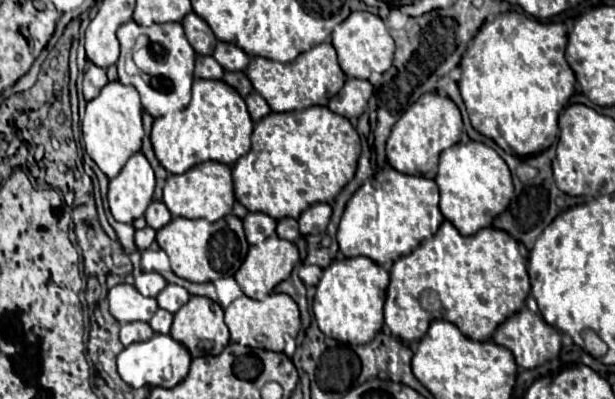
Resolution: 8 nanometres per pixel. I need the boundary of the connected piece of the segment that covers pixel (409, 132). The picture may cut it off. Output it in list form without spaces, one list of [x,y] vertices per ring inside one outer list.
[[[424,93],[412,107],[408,107],[408,111],[392,127],[392,135],[389,136],[386,144],[387,162],[400,173],[422,175],[422,177],[434,179],[440,153],[444,149],[456,145],[460,141],[460,135],[462,135],[462,115],[460,115],[460,109],[456,107],[456,103],[450,97],[440,97],[438,93]]]

